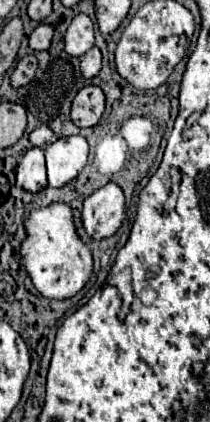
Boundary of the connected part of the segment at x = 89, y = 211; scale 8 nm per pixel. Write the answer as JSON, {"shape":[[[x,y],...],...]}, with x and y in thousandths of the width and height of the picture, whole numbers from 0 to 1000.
{"shape":[[[514,434],[448,453],[390,495],[400,543],[438,566],[495,566],[543,557],[590,519],[590,457],[552,434]]]}

